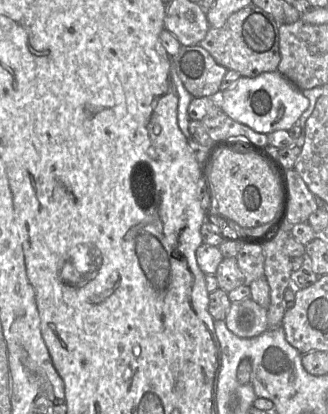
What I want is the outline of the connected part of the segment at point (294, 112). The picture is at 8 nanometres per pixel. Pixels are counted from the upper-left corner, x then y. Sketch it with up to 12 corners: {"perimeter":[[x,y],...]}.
{"perimeter":[[276,70],[241,76],[220,92],[234,121],[268,134],[289,130],[309,107]]}

